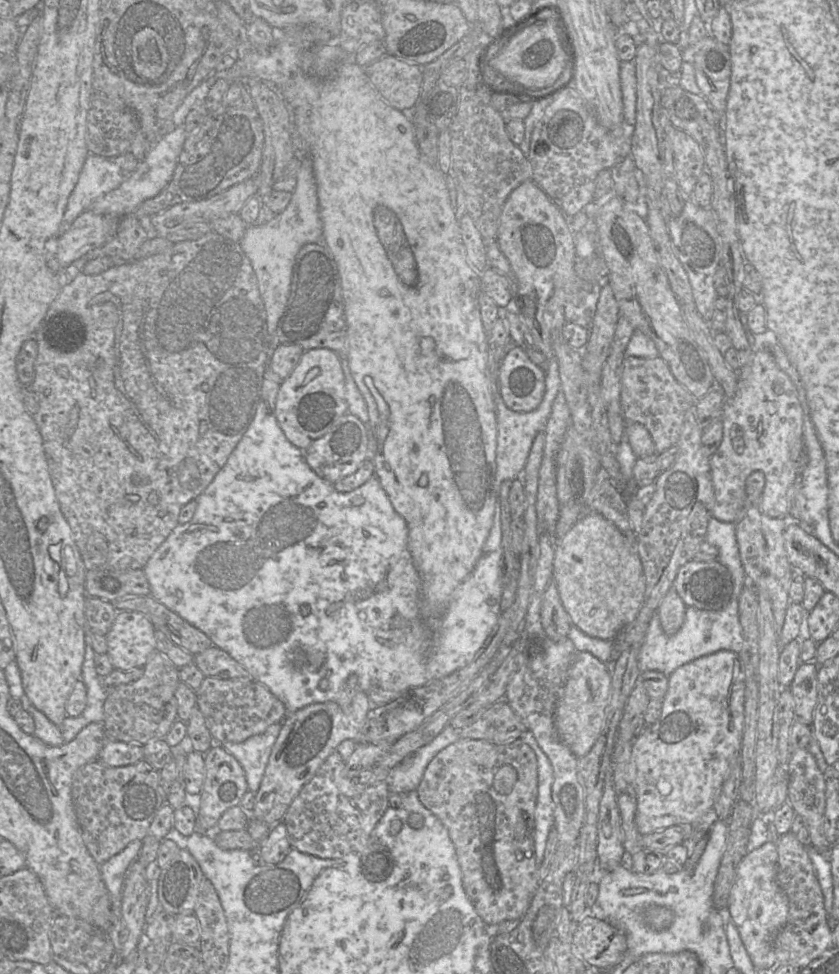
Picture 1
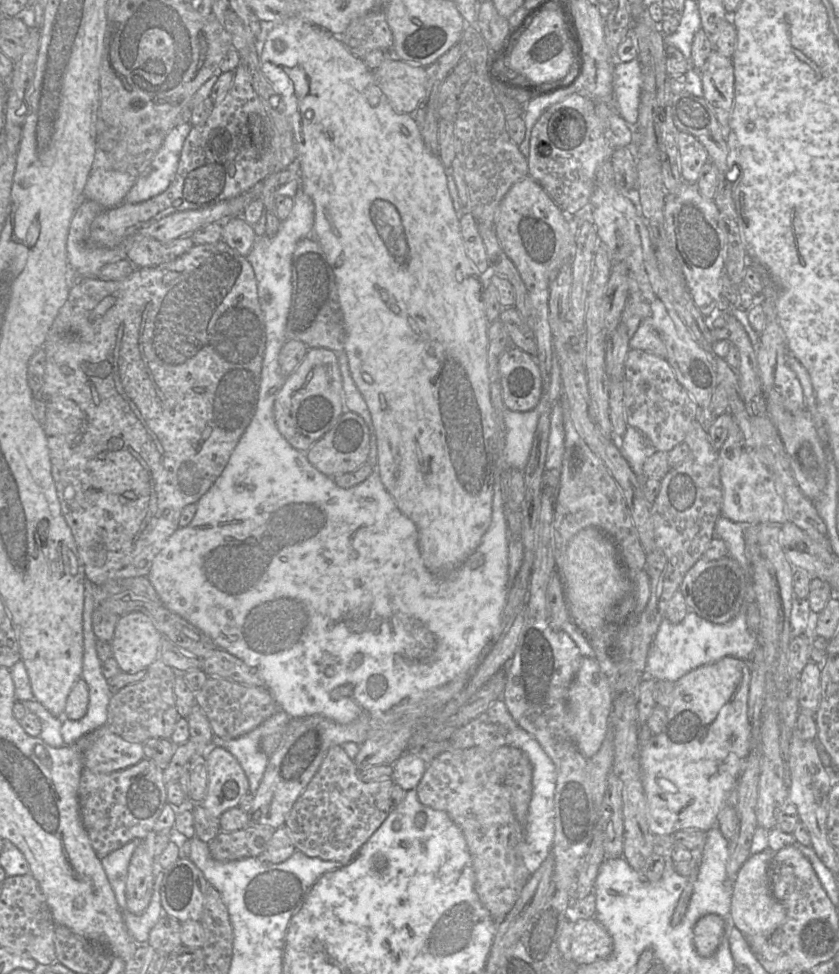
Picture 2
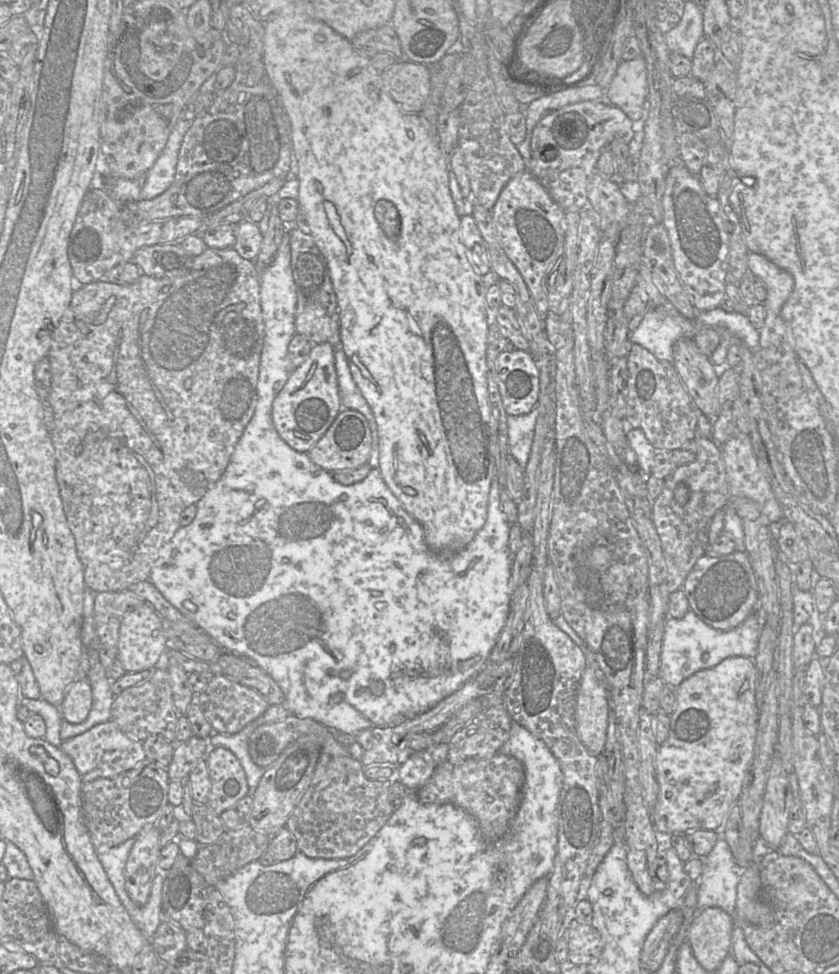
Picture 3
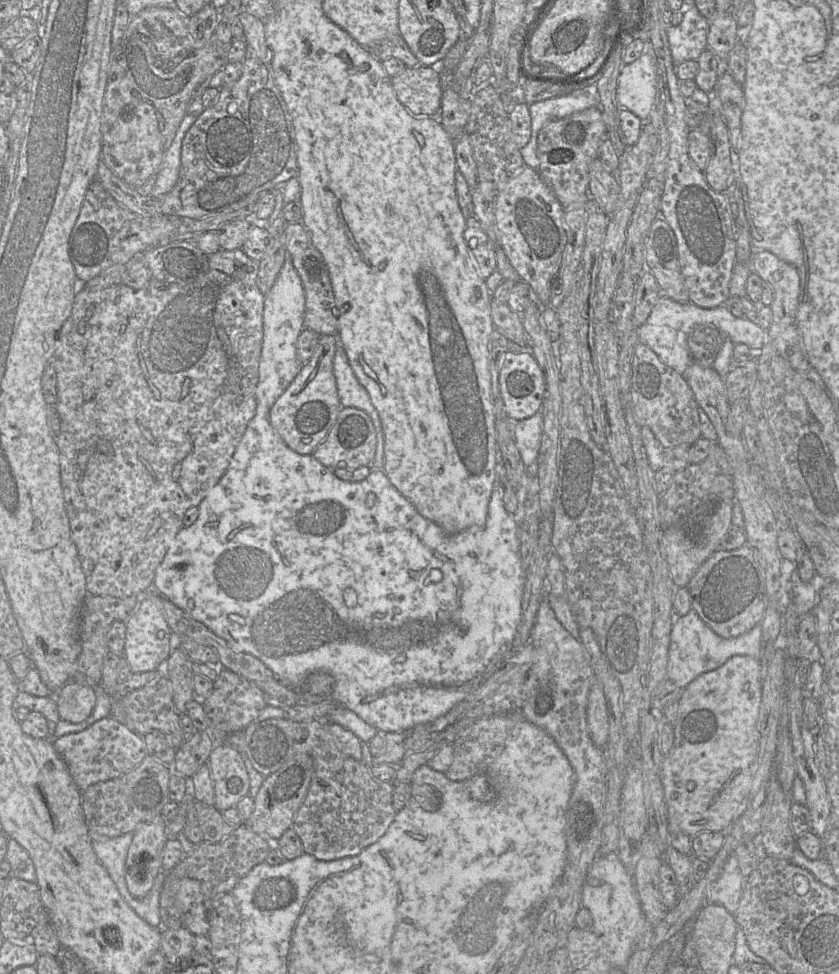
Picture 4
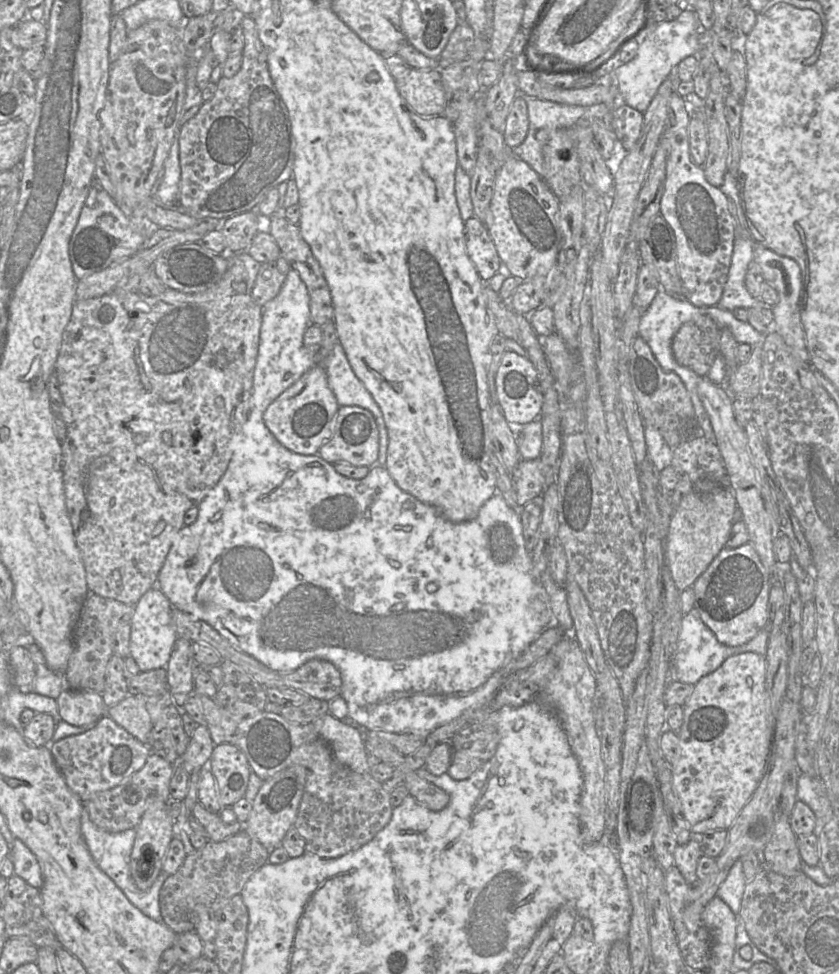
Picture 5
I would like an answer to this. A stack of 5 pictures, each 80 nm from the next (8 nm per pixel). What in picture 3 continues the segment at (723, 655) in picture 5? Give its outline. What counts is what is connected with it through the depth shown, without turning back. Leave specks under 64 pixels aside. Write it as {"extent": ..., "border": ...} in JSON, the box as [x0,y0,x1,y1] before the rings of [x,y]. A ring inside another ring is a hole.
{"extent":[658,609,763,687],"border":[[[691,609],[681,619],[668,617],[664,627],[658,677],[667,686],[677,687],[696,672],[712,668],[726,658],[743,656],[754,659],[763,624],[762,612],[754,612],[730,631],[720,631],[710,627]]]}

